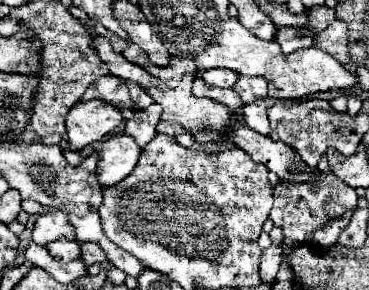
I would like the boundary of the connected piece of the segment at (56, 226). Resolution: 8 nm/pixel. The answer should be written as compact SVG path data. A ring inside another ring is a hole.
M52 210L52 212L44 212L36 218L34 230L32 230L32 240L36 244L50 244L58 238L74 238L74 228L70 226L70 220L66 218L64 212L60 210Z

